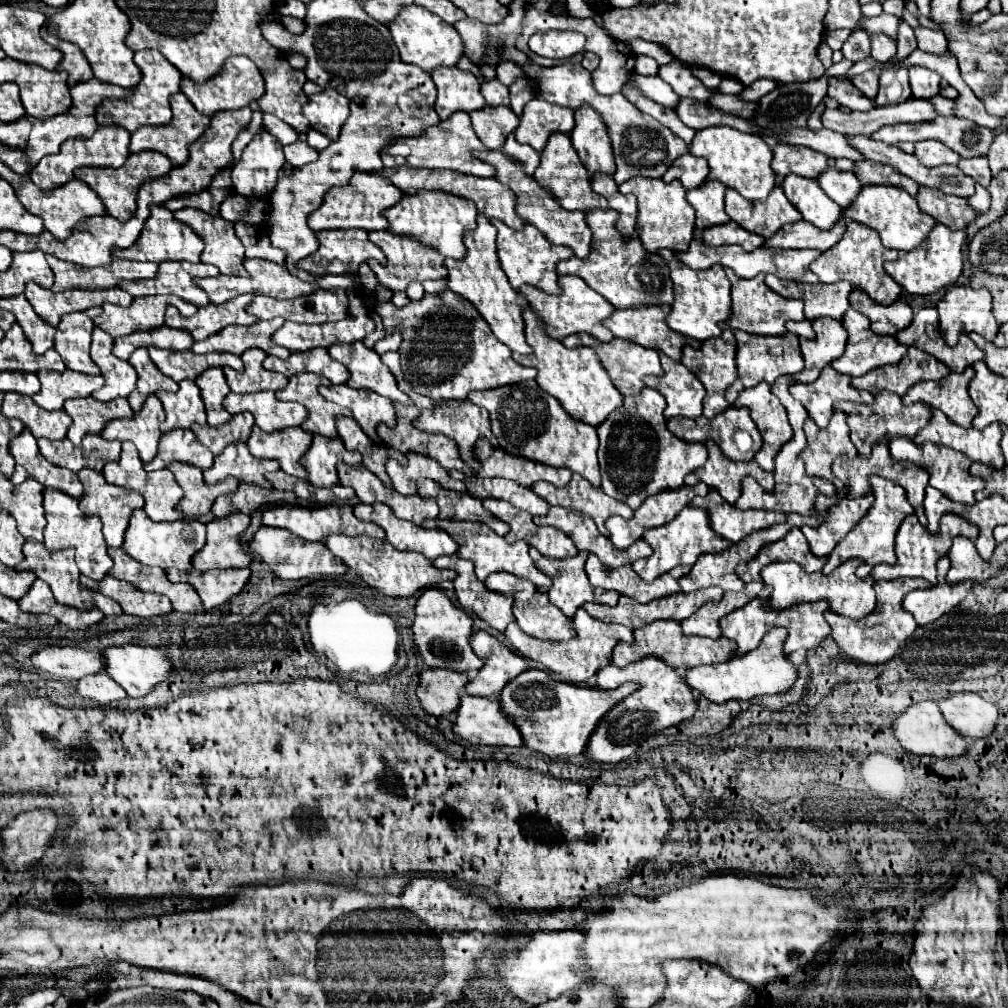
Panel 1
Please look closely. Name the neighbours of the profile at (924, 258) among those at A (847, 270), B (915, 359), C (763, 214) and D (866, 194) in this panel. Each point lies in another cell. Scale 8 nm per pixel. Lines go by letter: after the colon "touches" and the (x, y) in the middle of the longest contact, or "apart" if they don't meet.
A: touches (890, 275)
B: apart
C: apart
D: touches (921, 243)

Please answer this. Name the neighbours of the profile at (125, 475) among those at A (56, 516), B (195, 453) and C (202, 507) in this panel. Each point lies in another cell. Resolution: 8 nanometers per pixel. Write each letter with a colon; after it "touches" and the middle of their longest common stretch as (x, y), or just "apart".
A: apart
B: touches (152, 470)
C: touches (182, 491)

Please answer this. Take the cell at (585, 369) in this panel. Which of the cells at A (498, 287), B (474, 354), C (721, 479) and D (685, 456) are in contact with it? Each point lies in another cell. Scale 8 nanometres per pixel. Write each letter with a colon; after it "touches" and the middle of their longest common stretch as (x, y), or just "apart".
A: touches (523, 331)
B: touches (524, 365)
C: apart
D: touches (608, 415)

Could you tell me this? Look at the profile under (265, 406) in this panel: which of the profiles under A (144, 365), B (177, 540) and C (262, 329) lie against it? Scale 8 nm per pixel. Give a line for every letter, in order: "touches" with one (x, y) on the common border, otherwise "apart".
A: apart
B: apart
C: apart

